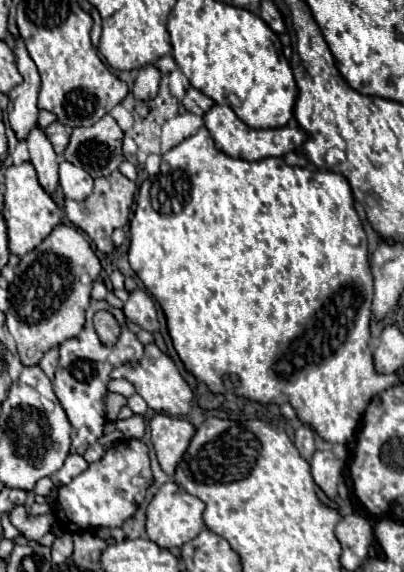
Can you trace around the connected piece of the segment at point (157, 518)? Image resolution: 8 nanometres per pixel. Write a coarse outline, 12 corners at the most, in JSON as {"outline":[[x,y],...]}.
{"outline":[[176,482],[148,506],[148,538],[178,550],[204,528],[206,504]]}

